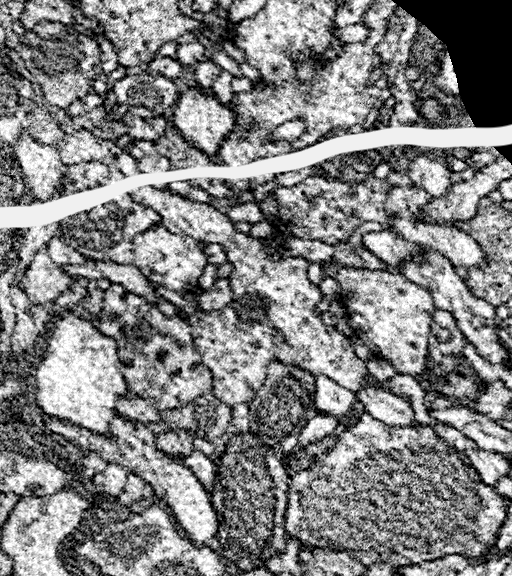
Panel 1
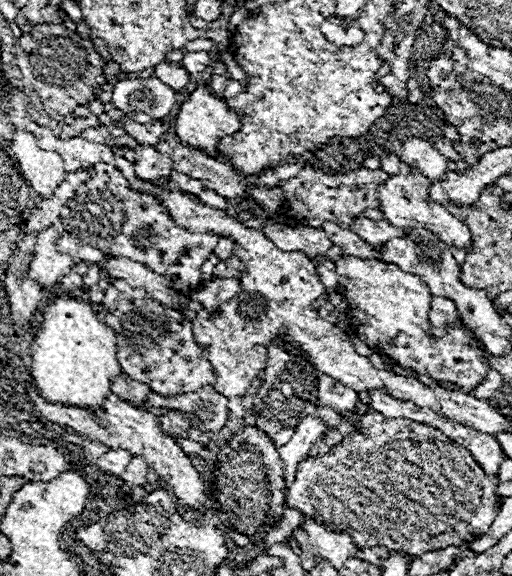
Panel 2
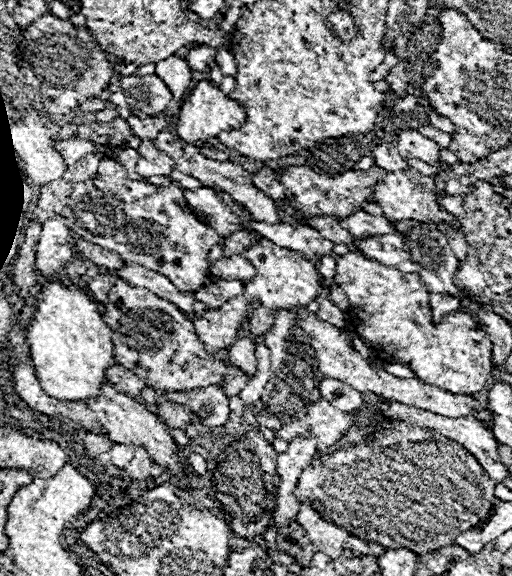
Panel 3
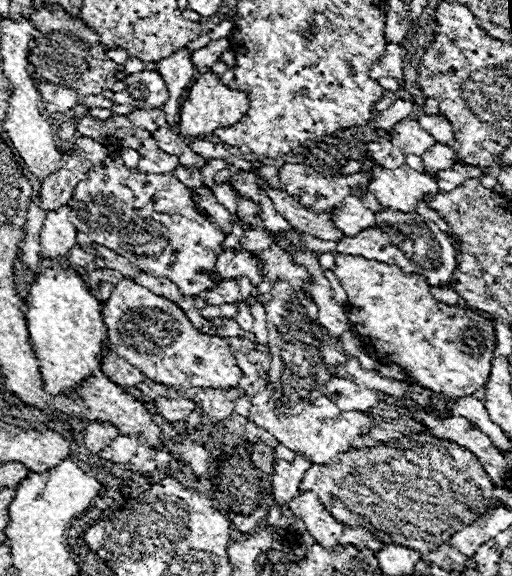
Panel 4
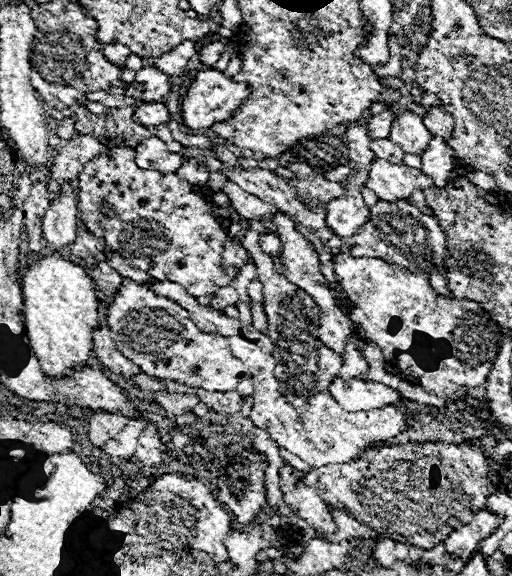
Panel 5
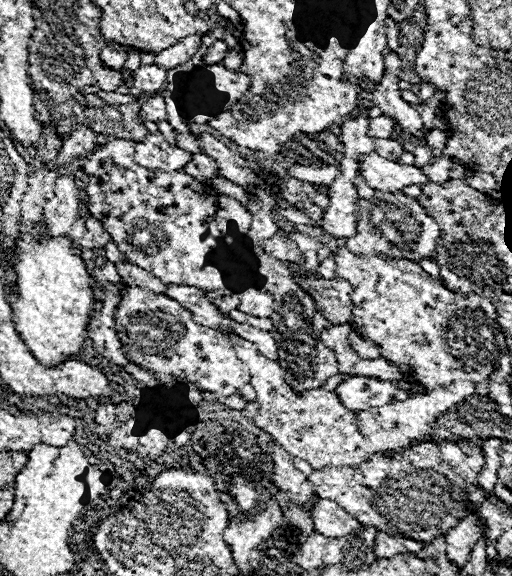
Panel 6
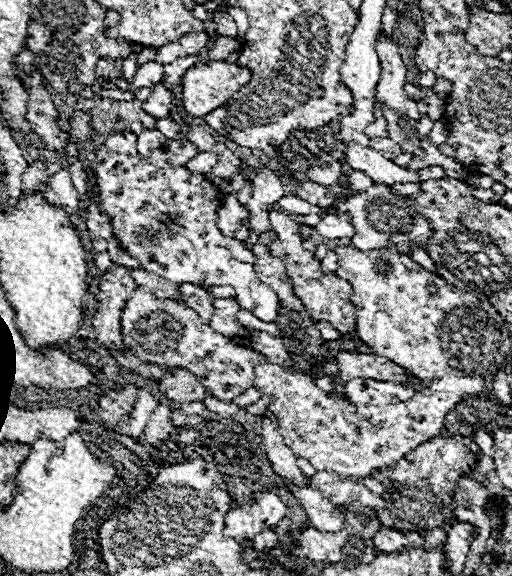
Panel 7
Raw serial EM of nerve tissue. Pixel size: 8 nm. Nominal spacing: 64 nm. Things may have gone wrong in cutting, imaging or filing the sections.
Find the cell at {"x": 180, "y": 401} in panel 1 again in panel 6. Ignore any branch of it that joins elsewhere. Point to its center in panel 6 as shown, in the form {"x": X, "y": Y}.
{"x": 155, "y": 331}

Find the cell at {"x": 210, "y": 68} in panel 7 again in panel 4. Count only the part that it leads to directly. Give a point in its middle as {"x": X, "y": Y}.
{"x": 210, "y": 105}

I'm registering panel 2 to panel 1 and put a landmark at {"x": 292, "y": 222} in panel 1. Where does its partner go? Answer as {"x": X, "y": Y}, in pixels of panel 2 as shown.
{"x": 291, "y": 214}

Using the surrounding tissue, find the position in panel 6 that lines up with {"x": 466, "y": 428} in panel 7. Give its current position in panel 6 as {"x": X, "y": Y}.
{"x": 466, "y": 428}

